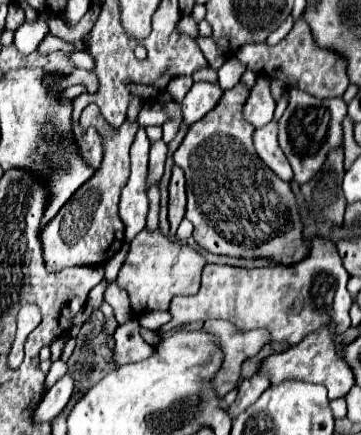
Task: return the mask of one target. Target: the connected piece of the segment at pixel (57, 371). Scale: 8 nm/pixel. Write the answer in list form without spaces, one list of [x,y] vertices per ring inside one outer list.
[[[54,361],[54,363],[52,363],[50,373],[46,375],[45,391],[47,392],[48,388],[50,388],[50,385],[54,385],[54,381],[56,381],[58,377],[62,377],[66,371],[68,371],[68,367],[66,367],[66,363],[64,363],[64,361]]]

